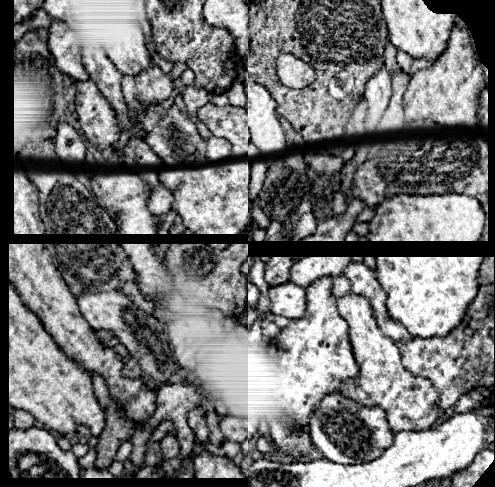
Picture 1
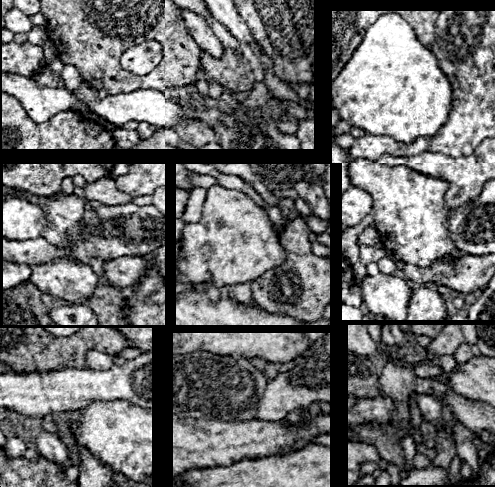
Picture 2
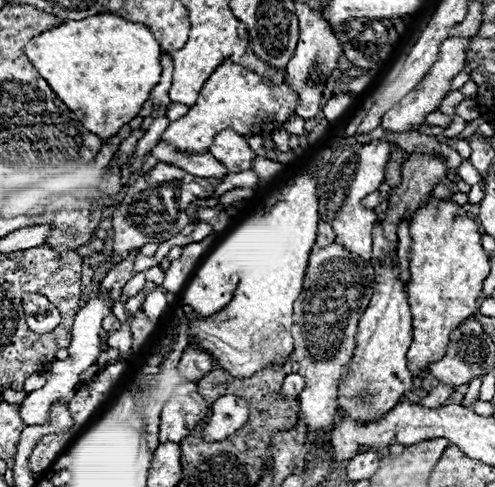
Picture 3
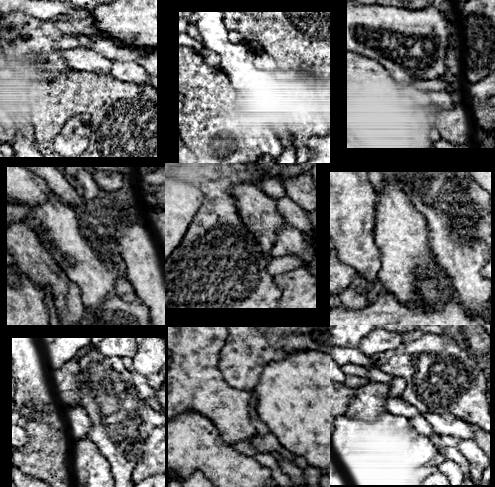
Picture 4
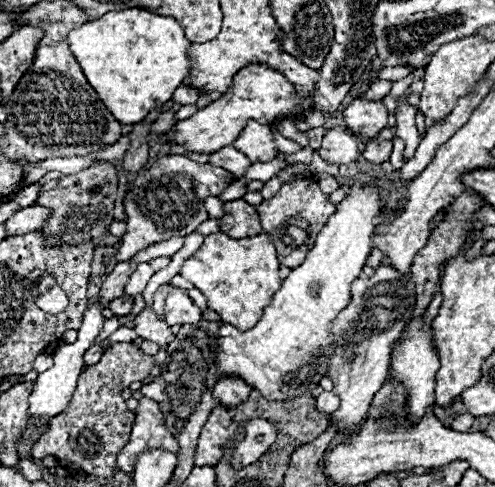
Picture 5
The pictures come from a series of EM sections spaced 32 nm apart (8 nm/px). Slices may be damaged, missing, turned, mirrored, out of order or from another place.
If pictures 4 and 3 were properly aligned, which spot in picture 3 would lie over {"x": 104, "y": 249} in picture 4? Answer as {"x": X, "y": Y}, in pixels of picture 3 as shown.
{"x": 336, "y": 190}

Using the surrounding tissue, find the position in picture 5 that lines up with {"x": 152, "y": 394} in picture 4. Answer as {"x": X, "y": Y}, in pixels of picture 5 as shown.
{"x": 154, "y": 363}

